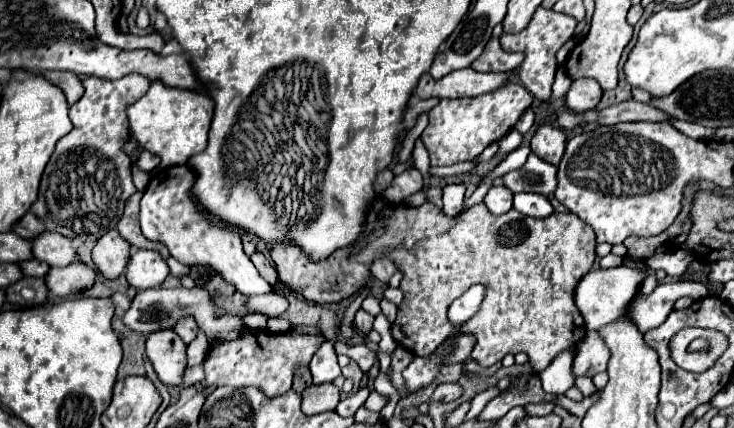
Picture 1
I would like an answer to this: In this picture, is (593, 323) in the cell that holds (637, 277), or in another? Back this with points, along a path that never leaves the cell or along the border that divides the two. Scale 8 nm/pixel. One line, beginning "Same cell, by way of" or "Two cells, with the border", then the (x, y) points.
Same cell, by way of (617, 300)

